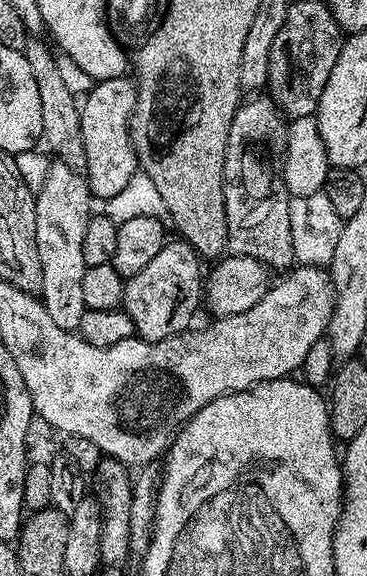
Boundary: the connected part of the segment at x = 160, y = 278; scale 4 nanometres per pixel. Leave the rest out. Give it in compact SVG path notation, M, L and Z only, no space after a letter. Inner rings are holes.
M165 242L162 253L157 253L150 262L134 273L124 284L122 309L134 321L136 335L147 343L157 343L171 335L182 335L193 326L192 318L202 307L201 256L189 243Z

